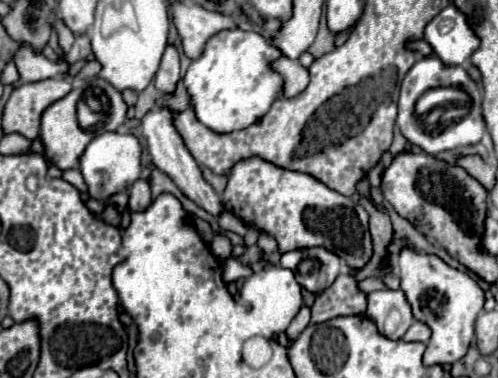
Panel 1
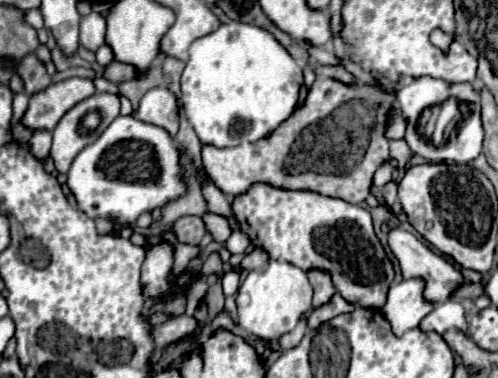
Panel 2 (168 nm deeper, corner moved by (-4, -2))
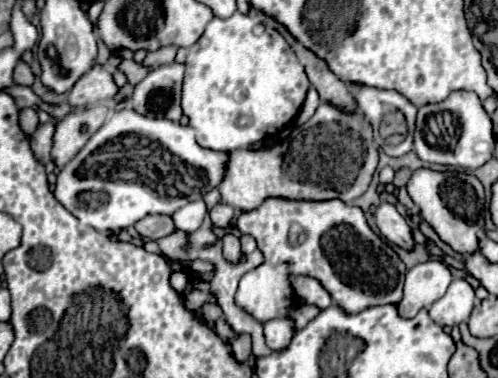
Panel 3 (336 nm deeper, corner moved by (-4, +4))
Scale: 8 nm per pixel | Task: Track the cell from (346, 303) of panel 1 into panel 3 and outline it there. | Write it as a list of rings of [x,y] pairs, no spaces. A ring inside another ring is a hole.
[[[300,304],[296,308],[292,308],[292,318],[296,322],[296,328],[302,330],[310,320],[314,320],[318,316],[320,308],[318,306],[310,306],[310,304]]]

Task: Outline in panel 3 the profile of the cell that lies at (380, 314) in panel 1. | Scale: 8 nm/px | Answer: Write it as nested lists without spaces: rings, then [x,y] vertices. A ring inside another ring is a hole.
[[[428,260],[414,266],[404,280],[402,300],[396,304],[402,318],[414,318],[422,308],[430,308],[438,298],[446,294],[452,282],[452,274],[444,262]]]

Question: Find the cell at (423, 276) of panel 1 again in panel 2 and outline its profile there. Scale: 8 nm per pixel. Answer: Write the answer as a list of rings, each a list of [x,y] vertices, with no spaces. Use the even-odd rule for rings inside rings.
[[[392,228],[388,232],[388,246],[390,250],[394,252],[394,256],[398,258],[400,262],[400,268],[402,268],[402,276],[404,278],[424,278],[426,280],[426,290],[424,290],[424,296],[438,304],[442,300],[448,300],[450,294],[464,282],[462,274],[458,270],[454,270],[452,264],[448,264],[442,256],[434,254],[428,246],[424,246],[414,234],[402,230],[402,228]]]

